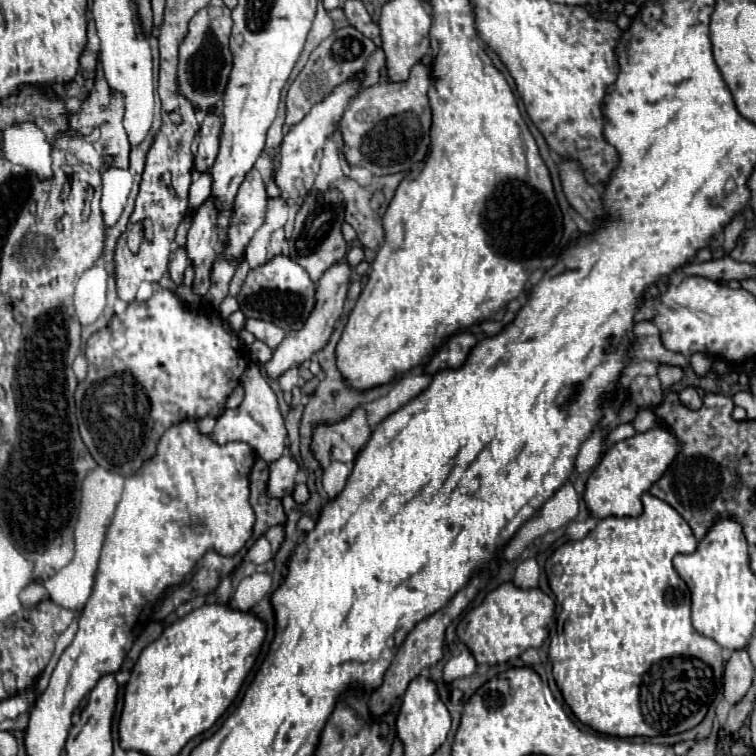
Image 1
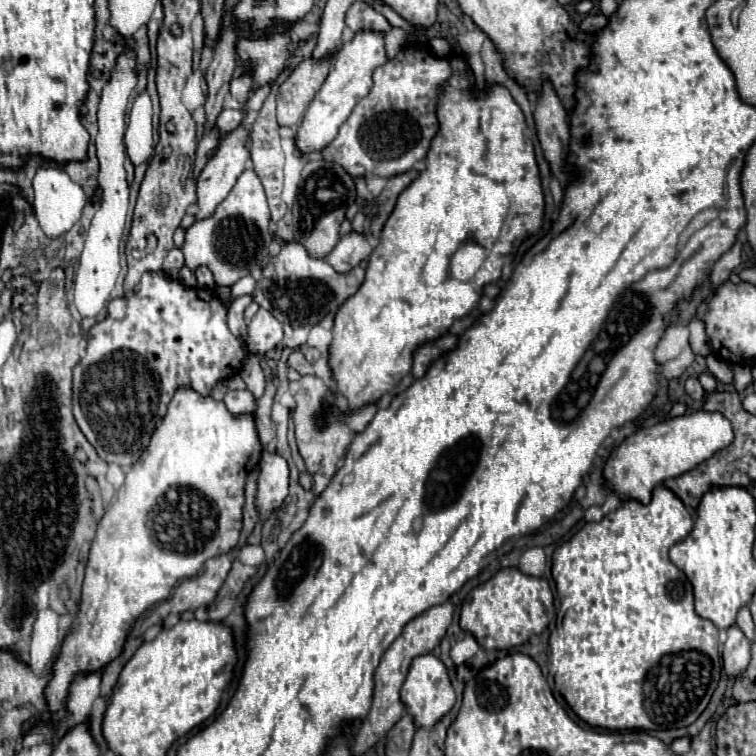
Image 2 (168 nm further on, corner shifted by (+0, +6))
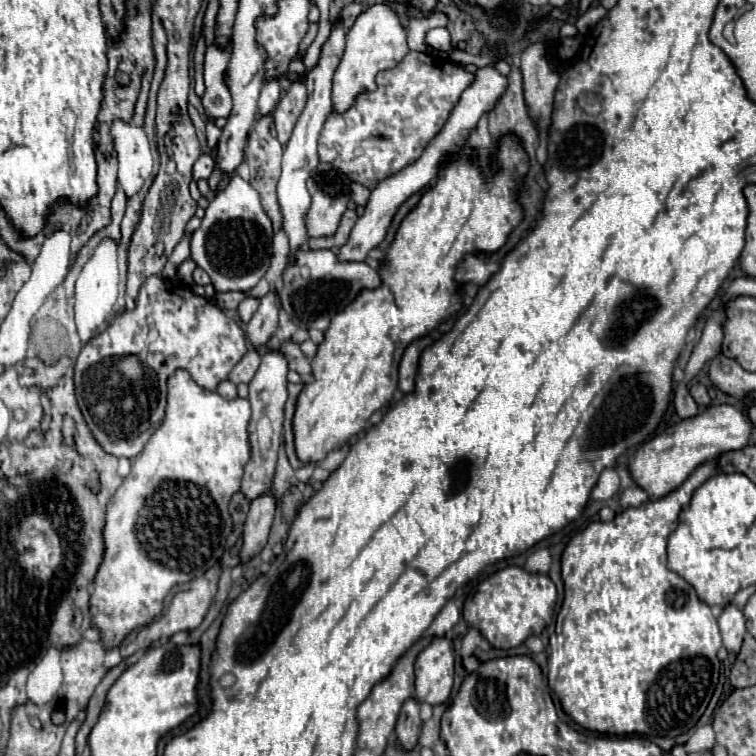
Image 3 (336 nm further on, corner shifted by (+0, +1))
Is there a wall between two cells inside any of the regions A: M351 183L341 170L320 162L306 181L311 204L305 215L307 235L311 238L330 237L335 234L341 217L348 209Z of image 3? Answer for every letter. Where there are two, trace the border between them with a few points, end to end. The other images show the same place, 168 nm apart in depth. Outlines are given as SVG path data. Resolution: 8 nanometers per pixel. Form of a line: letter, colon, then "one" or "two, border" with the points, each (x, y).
A: one

